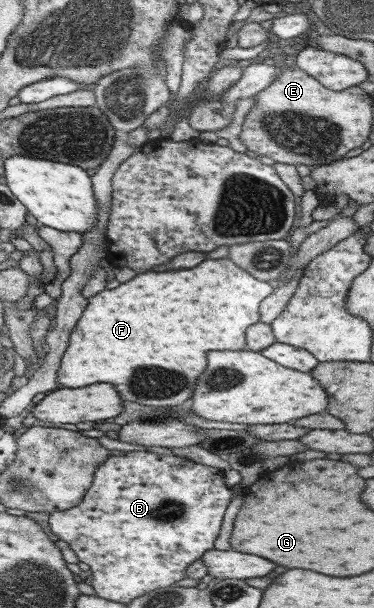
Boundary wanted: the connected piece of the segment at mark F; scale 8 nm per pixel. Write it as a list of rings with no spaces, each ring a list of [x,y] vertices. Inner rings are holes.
[[[207,259],[203,263],[199,263],[193,269],[181,269],[181,271],[167,271],[167,273],[141,273],[135,275],[133,279],[121,283],[115,289],[103,289],[101,293],[89,297],[87,307],[83,309],[81,319],[77,321],[77,325],[73,327],[73,331],[69,332],[67,346],[65,352],[60,357],[59,369],[56,372],[56,382],[63,388],[81,388],[91,385],[91,383],[111,383],[117,393],[121,393],[122,401],[130,401],[139,405],[150,406],[153,409],[183,407],[191,397],[191,391],[195,387],[197,377],[203,373],[205,369],[205,353],[207,351],[239,351],[245,345],[245,329],[253,323],[259,321],[259,313],[257,307],[261,303],[261,299],[265,299],[271,293],[271,287],[267,283],[263,283],[260,279],[251,277],[247,271],[239,269],[237,265],[233,265],[229,259]]]

